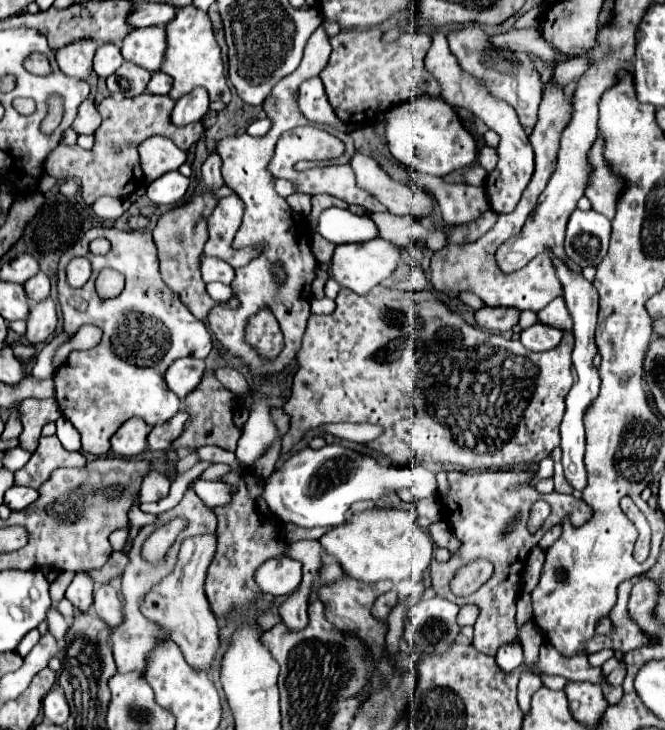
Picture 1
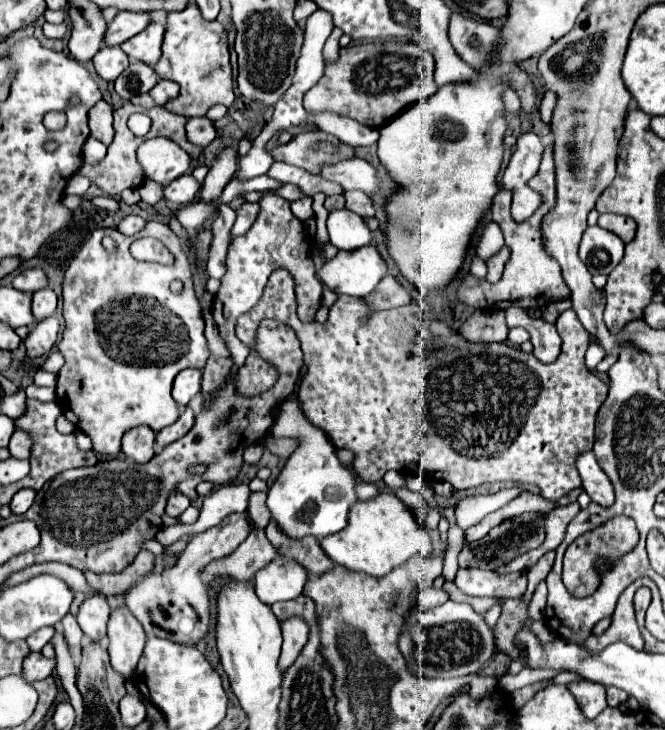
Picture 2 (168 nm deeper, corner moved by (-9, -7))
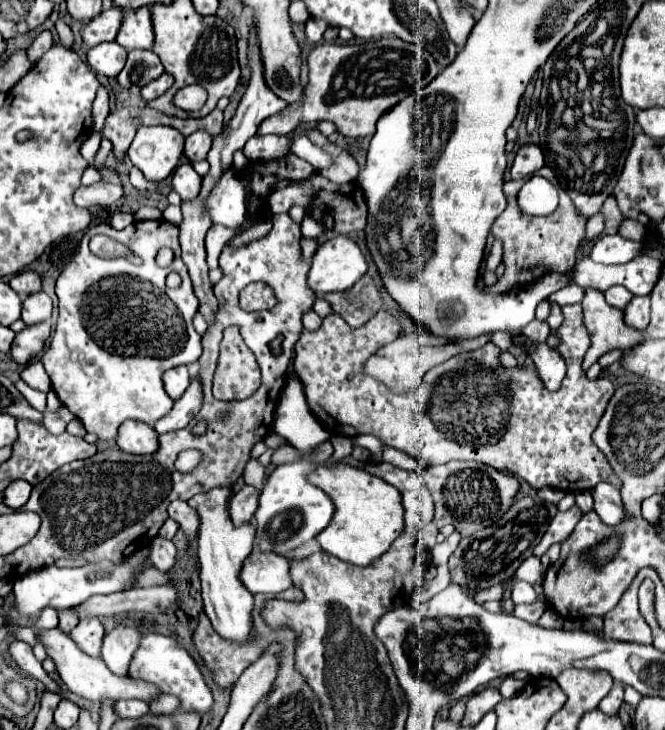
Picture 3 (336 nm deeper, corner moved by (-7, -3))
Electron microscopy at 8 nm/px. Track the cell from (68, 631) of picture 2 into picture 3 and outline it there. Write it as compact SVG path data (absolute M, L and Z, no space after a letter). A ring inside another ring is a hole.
M53 628L53 630L41 630L37 632L41 638L41 644L45 644L47 654L51 660L55 660L57 664L57 672L61 676L61 680L67 684L69 692L91 700L91 702L101 702L101 700L121 700L121 698L139 698L145 702L151 702L159 692L157 688L153 688L153 684L147 684L143 680L133 680L131 676L117 676L113 672L109 672L107 664L81 652L81 648L77 648L77 644L73 644L73 640L69 638L69 634L65 634L61 628Z

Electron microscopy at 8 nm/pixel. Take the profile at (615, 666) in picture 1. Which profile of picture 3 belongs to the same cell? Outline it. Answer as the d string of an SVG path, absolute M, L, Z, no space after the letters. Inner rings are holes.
M615 684L611 688L611 692L601 700L599 710L603 710L605 714L617 714L617 710L621 708L621 704L623 704L623 686Z

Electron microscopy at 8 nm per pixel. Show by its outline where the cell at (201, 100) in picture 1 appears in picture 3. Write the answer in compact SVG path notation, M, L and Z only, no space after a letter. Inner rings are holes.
M193 132L185 138L185 156L191 160L191 162L197 162L197 160L205 160L207 158L207 152L211 148L211 140L213 136L209 136L209 132Z

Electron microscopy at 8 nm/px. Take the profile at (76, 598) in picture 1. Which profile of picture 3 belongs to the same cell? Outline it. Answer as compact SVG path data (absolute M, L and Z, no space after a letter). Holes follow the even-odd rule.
M97 616L81 618L79 624L69 632L69 636L77 642L77 646L89 656L101 656L103 634L105 634L103 622Z

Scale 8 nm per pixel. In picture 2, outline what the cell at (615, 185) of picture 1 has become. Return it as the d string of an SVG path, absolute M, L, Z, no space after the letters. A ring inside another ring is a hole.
M601 214L599 216L599 226L615 232L623 242L631 242L635 238L635 222L627 216L617 216L617 214Z

